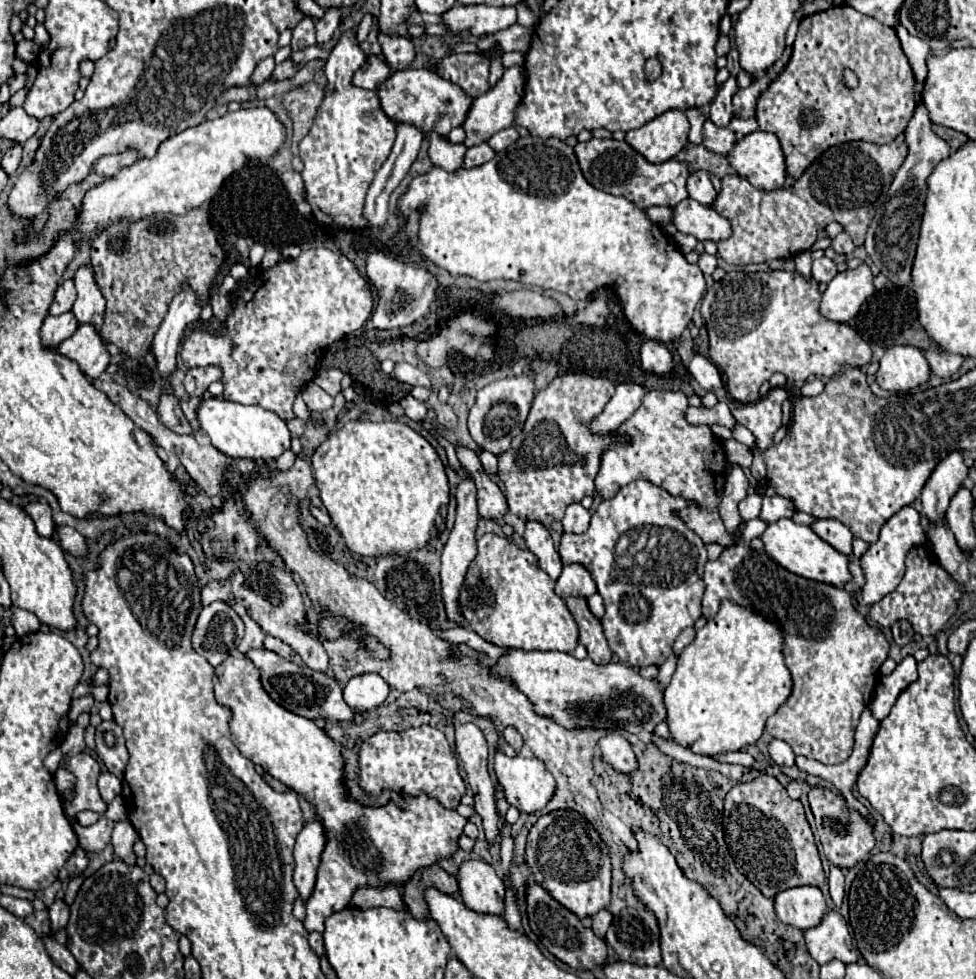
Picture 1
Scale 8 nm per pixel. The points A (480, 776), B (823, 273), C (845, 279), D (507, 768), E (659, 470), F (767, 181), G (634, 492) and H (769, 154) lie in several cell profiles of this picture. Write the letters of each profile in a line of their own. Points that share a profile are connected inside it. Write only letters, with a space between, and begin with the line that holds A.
A
B
C
D
E
F H
G

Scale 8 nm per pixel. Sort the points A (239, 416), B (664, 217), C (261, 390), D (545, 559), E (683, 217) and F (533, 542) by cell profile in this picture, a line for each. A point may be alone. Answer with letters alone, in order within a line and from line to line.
A
B
C
D F
E

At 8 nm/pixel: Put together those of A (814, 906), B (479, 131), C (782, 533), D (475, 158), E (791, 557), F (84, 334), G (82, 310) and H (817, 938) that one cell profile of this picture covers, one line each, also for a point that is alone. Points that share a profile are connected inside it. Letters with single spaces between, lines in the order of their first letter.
A
B
C E
D
F
G
H

